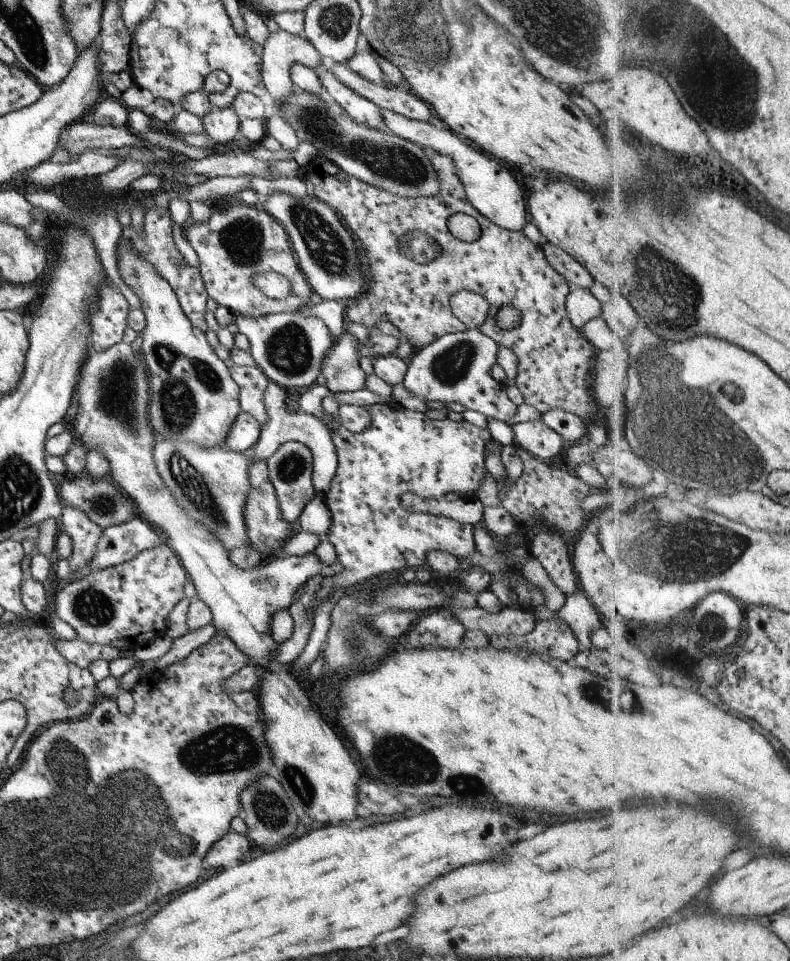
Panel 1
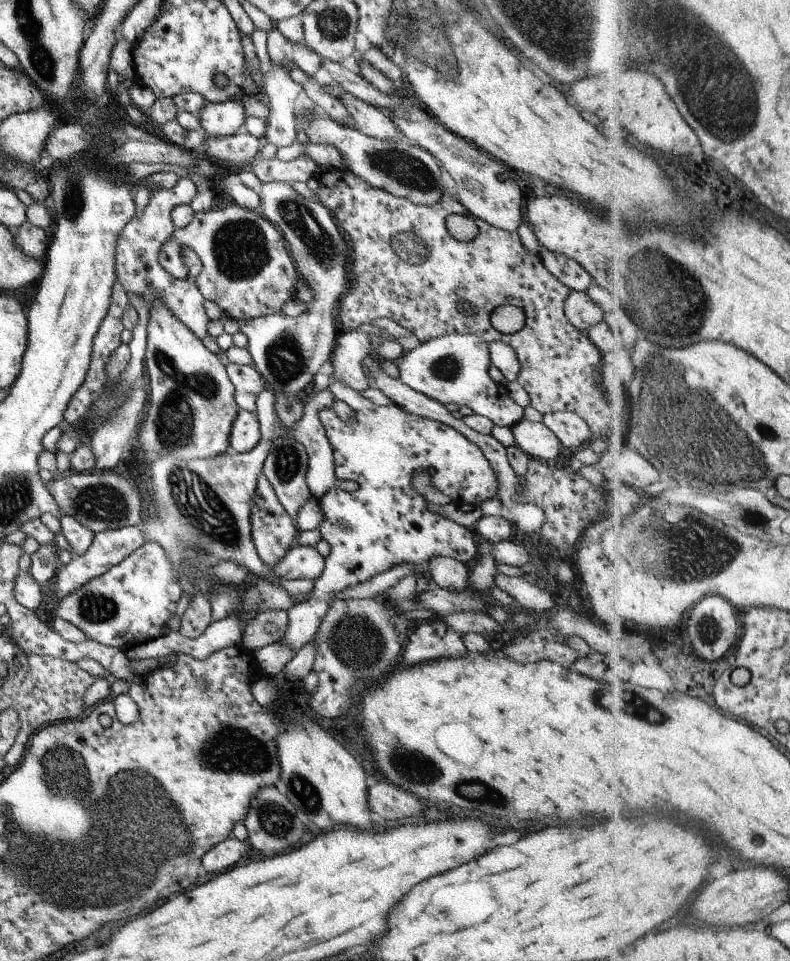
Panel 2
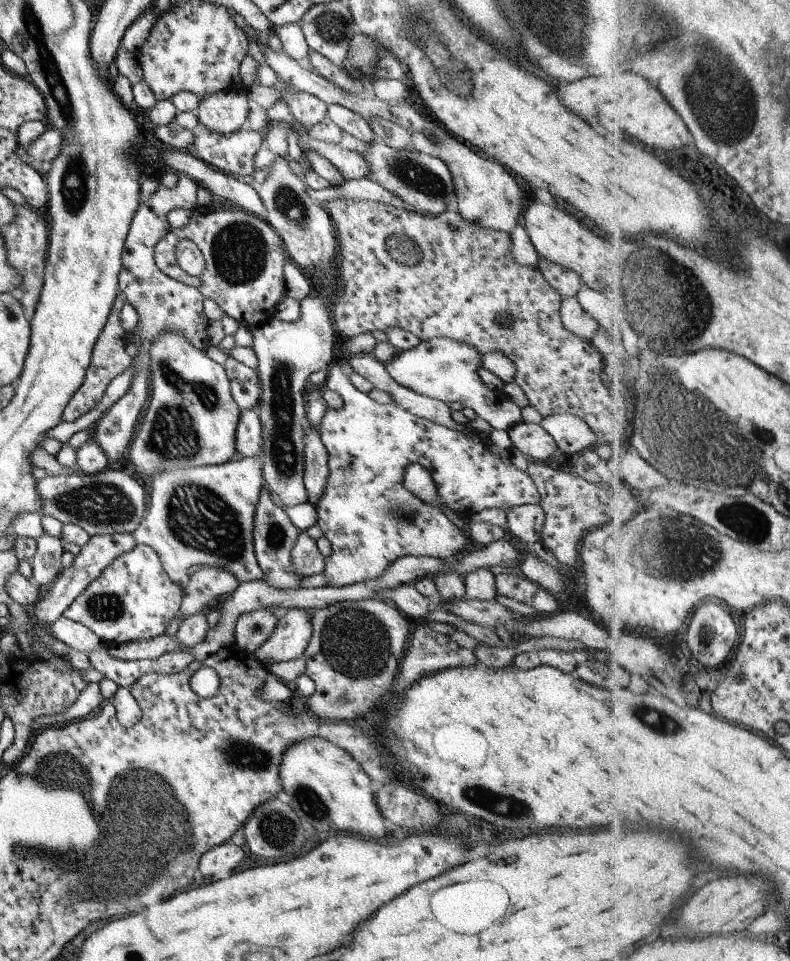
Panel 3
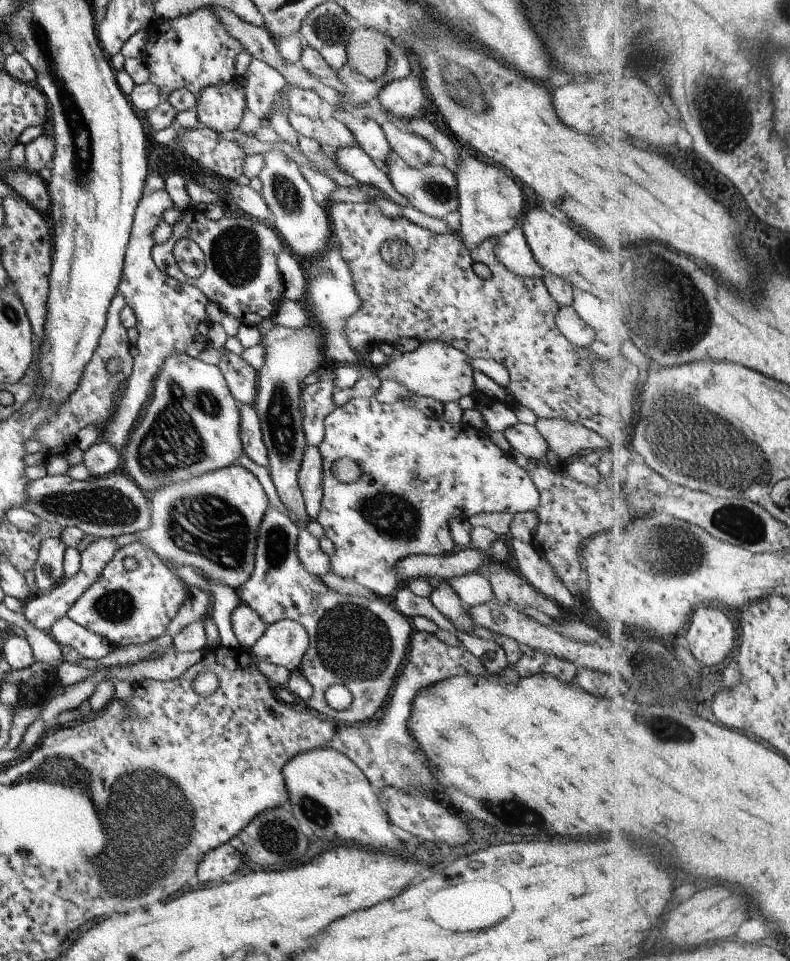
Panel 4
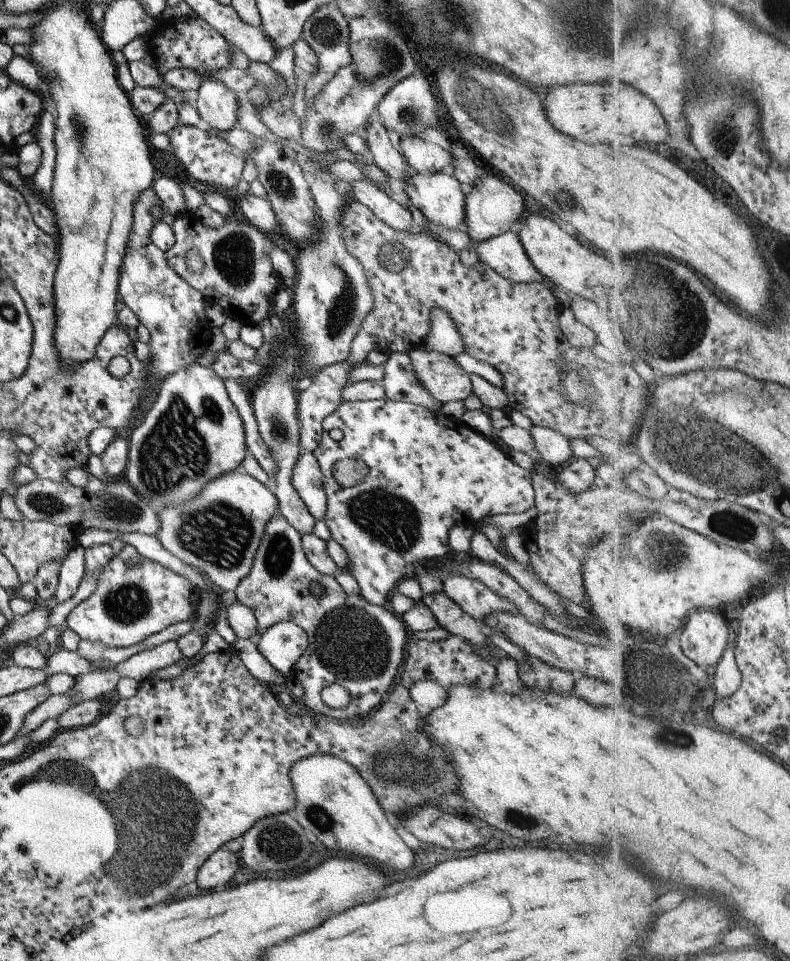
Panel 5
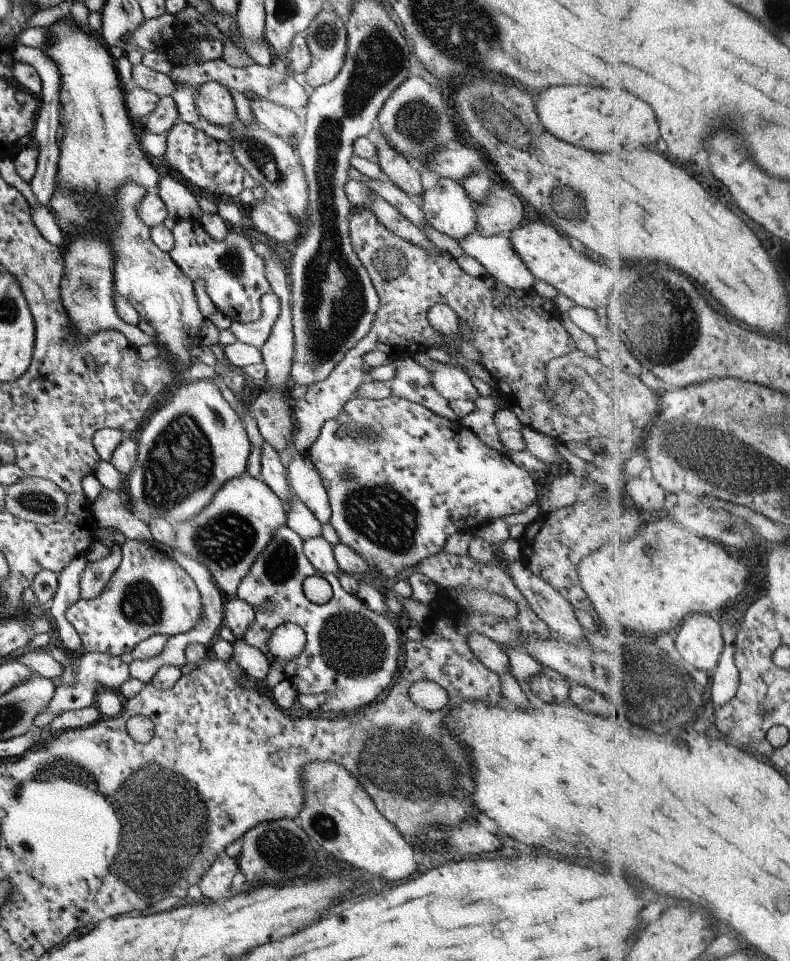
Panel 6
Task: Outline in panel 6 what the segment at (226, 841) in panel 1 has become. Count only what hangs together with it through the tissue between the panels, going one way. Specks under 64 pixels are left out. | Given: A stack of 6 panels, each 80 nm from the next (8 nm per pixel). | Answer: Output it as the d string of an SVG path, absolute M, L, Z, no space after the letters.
M222 853L217 856L215 862L209 866L207 872L201 874L199 880L199 890L205 898L209 900L217 900L229 894L229 886L231 886L231 878L237 872L237 859L229 858L227 854Z

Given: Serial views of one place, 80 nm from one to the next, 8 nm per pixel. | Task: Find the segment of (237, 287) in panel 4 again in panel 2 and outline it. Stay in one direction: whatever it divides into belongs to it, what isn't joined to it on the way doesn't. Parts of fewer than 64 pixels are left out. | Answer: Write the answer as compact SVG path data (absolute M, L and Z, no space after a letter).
M225 204L224 209L211 208L207 212L196 212L191 222L183 228L173 228L171 236L163 242L157 254L157 264L173 278L182 279L188 273L180 256L180 246L191 249L200 260L201 270L195 284L204 300L215 302L226 316L236 321L264 317L281 312L282 304L291 301L296 294L296 281L299 276L291 262L286 242L280 230L263 218L258 211L252 211L236 204Z

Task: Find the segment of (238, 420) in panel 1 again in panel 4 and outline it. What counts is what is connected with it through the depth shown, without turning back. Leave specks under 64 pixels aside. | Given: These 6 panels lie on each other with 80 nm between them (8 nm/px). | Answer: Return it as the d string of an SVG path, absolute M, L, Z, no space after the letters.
M236 404L240 416L239 437L243 455L255 464L269 468L269 460L262 442L259 420L249 404Z

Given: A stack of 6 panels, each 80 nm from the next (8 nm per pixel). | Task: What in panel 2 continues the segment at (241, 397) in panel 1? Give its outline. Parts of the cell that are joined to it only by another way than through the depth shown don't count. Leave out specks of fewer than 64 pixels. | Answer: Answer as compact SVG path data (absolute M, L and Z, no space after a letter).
M228 363L224 366L234 388L234 401L239 409L256 412L257 395L265 388L264 378L249 365Z

